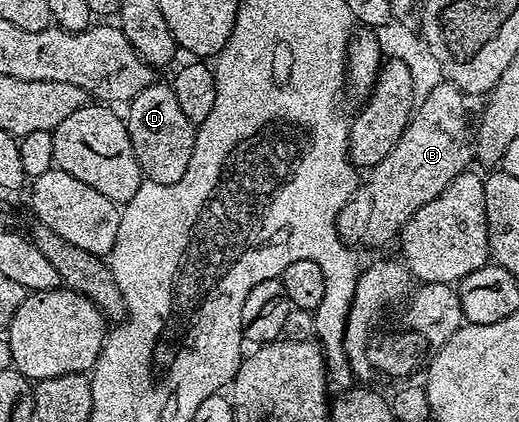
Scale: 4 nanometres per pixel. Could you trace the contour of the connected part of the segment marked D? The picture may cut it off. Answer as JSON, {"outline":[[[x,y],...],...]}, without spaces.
{"outline":[[[167,83],[148,86],[128,104],[127,111],[126,127],[142,176],[150,184],[160,187],[181,180],[183,174],[187,173],[191,155],[194,153],[196,126],[184,116],[172,86]]]}

